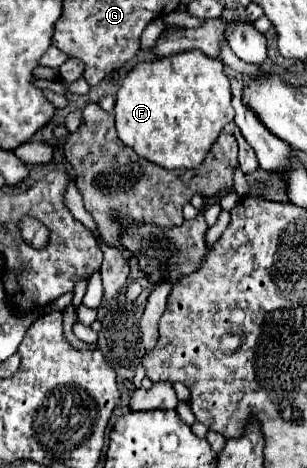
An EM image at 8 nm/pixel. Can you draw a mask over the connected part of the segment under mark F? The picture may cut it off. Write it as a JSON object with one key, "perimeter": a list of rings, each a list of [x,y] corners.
{"perimeter":[[[185,50],[151,62],[135,64],[117,92],[113,114],[117,136],[125,146],[133,148],[139,156],[145,156],[147,160],[159,164],[161,168],[177,170],[197,168],[203,162],[223,126],[233,120],[235,110],[231,106],[231,86],[223,70],[223,62],[205,56],[201,50]]]}

